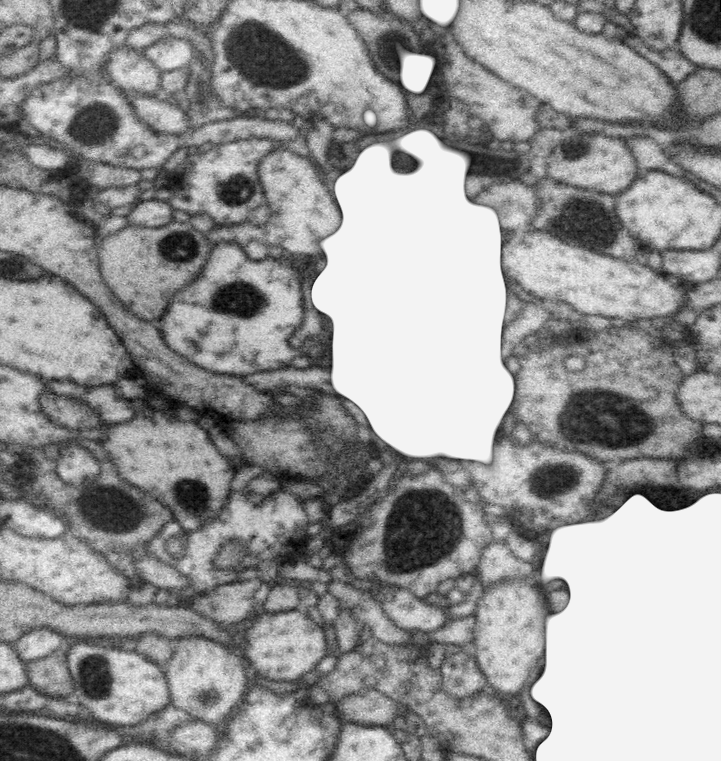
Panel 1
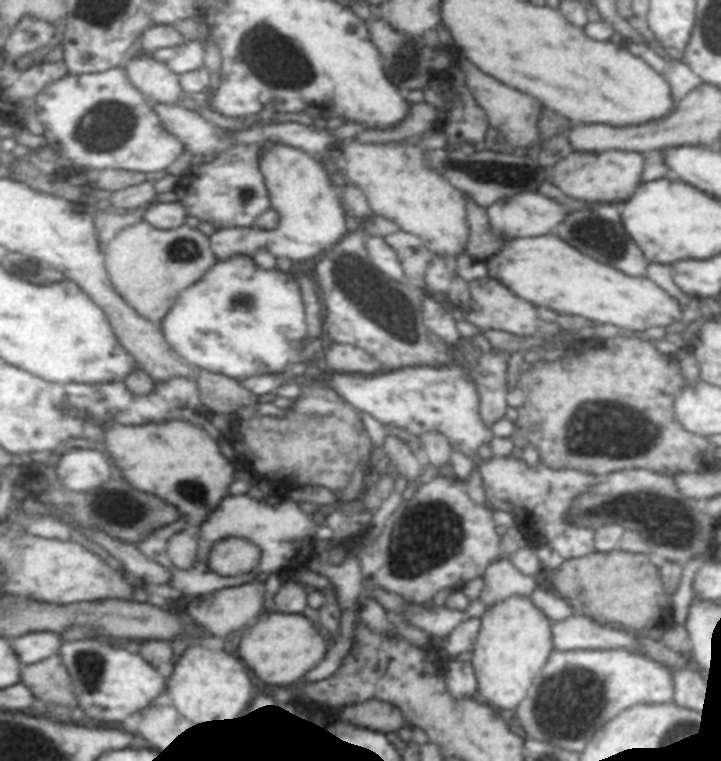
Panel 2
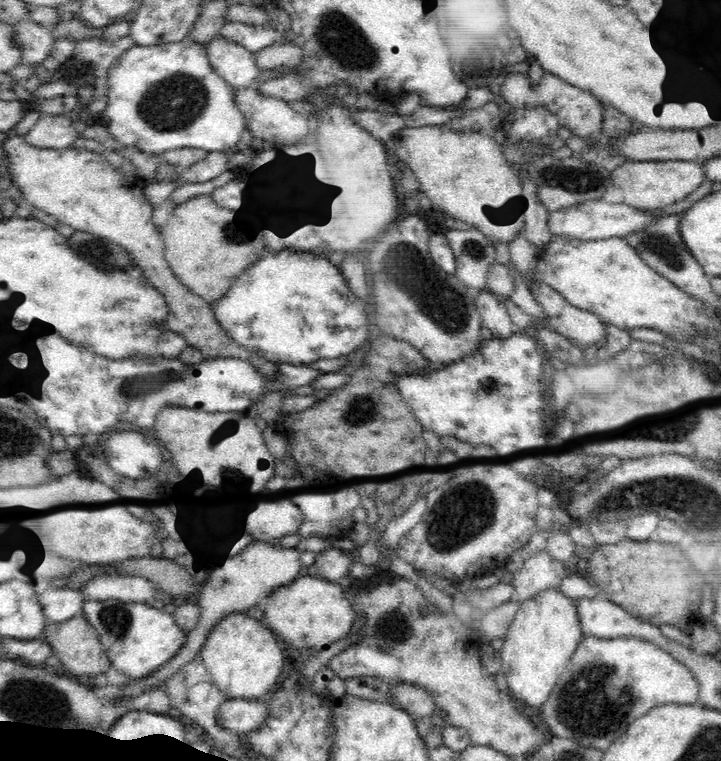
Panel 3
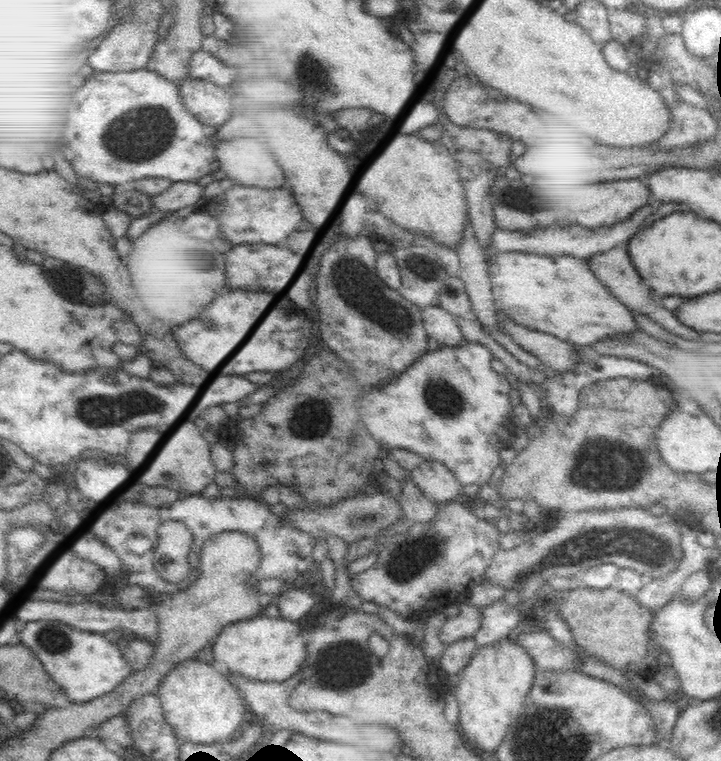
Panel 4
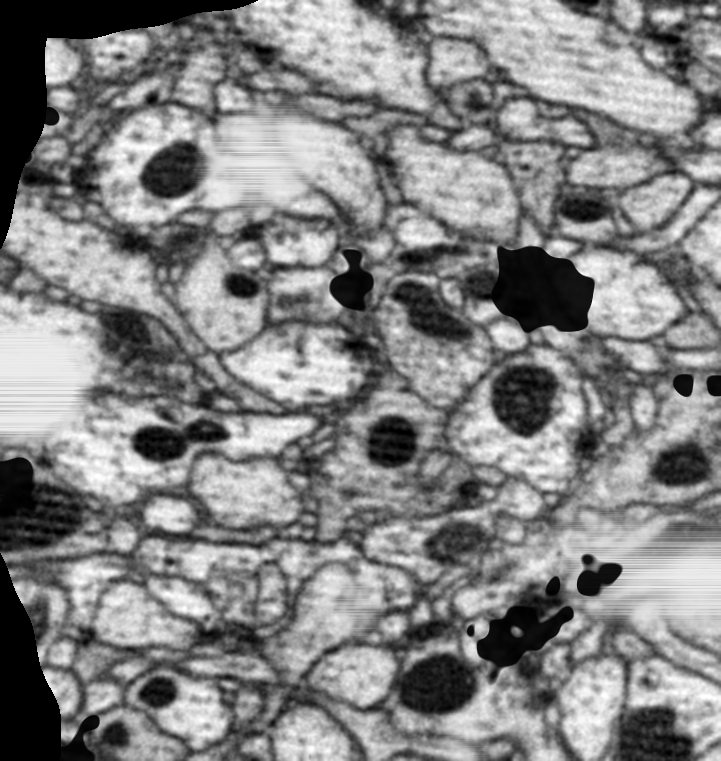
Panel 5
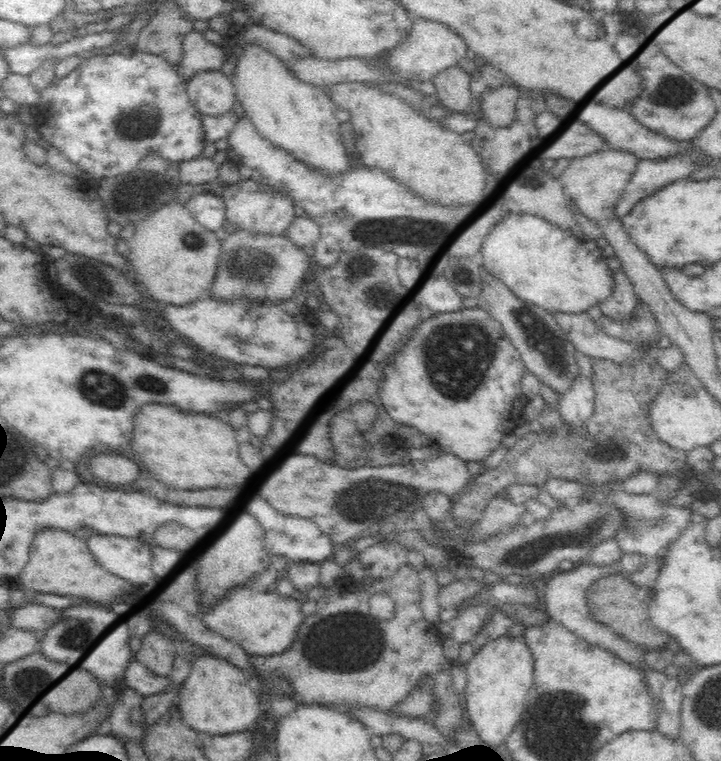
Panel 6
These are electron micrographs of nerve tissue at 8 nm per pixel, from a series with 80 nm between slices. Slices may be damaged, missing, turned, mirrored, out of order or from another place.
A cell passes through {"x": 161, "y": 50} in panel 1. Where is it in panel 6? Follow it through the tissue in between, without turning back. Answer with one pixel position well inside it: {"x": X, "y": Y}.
{"x": 198, "y": 55}

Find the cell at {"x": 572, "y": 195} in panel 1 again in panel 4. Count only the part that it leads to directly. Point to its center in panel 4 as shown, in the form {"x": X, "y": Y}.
{"x": 615, "y": 271}

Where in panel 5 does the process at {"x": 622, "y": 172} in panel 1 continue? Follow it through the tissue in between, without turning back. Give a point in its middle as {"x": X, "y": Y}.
{"x": 648, "y": 206}

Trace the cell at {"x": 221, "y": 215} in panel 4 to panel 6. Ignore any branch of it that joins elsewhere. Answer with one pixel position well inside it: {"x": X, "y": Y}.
{"x": 252, "y": 209}

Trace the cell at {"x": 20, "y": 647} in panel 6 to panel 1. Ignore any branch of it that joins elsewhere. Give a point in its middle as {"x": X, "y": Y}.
{"x": 34, "y": 646}

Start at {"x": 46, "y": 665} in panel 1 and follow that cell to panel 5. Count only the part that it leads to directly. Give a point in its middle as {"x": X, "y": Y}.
{"x": 127, "y": 734}

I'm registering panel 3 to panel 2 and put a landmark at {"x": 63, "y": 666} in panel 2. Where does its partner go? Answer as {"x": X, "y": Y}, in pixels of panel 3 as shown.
{"x": 93, "y": 624}

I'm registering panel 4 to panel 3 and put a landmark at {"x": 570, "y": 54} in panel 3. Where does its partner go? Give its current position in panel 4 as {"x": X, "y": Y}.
{"x": 519, "y": 71}

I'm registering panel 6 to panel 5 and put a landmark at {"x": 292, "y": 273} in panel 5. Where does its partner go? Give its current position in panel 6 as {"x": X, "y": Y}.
{"x": 250, "y": 232}

